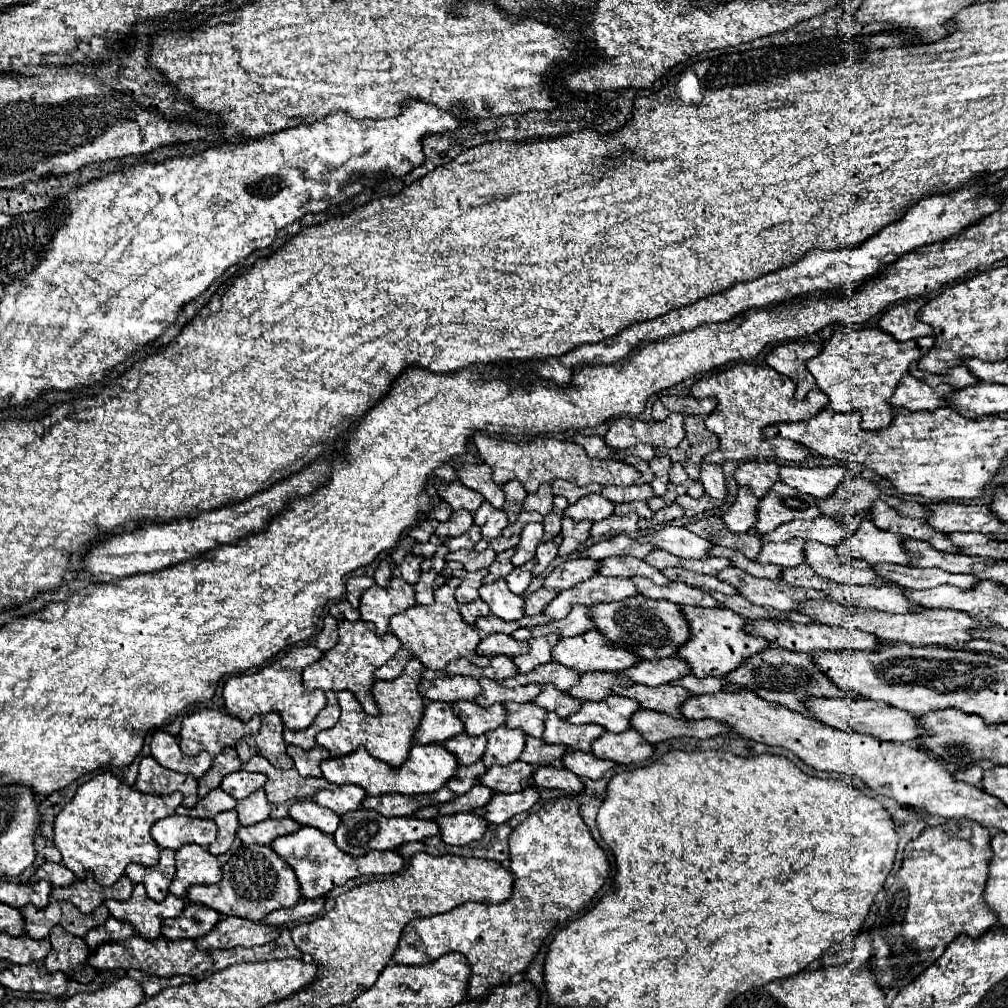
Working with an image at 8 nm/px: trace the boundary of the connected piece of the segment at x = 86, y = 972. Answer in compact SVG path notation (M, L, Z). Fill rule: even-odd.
M55 926L49 934L51 952L45 958L45 968L49 972L63 972L69 980L87 984L95 978L95 968L89 966L87 958L91 950L83 942L83 938L69 934L63 926Z

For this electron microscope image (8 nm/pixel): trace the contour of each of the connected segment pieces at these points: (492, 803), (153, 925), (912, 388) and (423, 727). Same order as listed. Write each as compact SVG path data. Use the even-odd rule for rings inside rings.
M525 788L513 794L493 794L493 798L485 806L473 810L473 814L481 816L489 824L503 824L515 814L527 812L537 800L539 792L535 788Z
M137 884L127 902L107 900L105 906L117 920L129 922L135 930L139 930L139 934L143 938L155 940L161 936L163 920L179 916L181 910L185 908L185 900L177 898L173 894L167 894L167 898L163 902L155 902L147 896L145 886Z
M907 374L897 384L893 396L889 398L889 404L897 406L897 408L905 408L909 412L923 412L923 410L933 412L935 408L945 404L945 396L949 392L953 392L953 388L949 384L941 384L937 388L931 388L929 384Z
M429 702L423 710L421 722L415 730L415 740L421 744L445 742L463 732L461 720L453 714L451 704L447 702Z

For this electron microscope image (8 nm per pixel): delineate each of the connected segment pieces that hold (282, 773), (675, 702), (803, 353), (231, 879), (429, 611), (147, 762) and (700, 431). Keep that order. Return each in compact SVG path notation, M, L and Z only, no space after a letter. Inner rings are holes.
M253 756L249 762L243 764L243 770L255 770L269 778L265 784L265 796L271 804L281 804L291 798L307 798L307 796L313 796L321 788L325 788L325 790L337 788L335 784L327 782L325 778L303 778L297 774L295 768L277 770L263 756Z
M643 684L615 686L613 692L619 694L619 696L627 696L627 698L637 700L639 706L645 708L645 710L663 712L663 714L669 714L673 718L683 718L679 706L691 696L681 686L671 686L671 684L661 684L657 688L643 686Z
M789 340L783 342L779 346L775 346L769 354L767 354L767 364L771 368L775 368L779 374L791 378L797 384L795 390L795 398L801 400L805 398L805 394L813 388L817 388L815 378L811 376L811 372L807 370L805 362L813 356L817 356L821 352L821 344L819 342L801 342L801 340Z
M253 844L241 846L223 866L223 878L211 886L189 886L187 898L193 904L205 904L223 916L241 916L247 920L261 920L277 908L289 908L301 900L299 882L291 866L281 860L269 846Z
M443 584L441 588L435 590L435 602L431 606L411 606L409 610L405 610L405 614L397 614L391 618L389 628L399 638L401 650L387 664L375 670L377 680L395 680L397 676L401 676L407 660L411 660L413 656L419 658L421 664L431 670L443 670L451 660L457 660L459 656L467 658L477 666L489 664L491 658L483 658L475 654L475 648L481 638L477 630L461 618L453 592L455 588L451 584Z
M147 756L141 760L139 764L139 776L137 776L137 790L139 792L145 792L145 794L157 794L157 796L163 796L163 794L173 794L173 792L181 792L183 794L183 806L185 808L193 808L197 804L197 780L193 776L187 776L187 774L177 774L173 770L167 770L163 768L155 758Z
M685 416L683 422L685 436L689 440L689 450L687 450L687 460L685 460L685 472L691 480L699 480L699 468L705 458L705 454L717 450L719 438L717 434L709 432L705 428L705 422L701 416Z

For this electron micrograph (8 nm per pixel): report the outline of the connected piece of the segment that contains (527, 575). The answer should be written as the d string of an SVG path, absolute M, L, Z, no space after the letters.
M533 560L531 562L527 562L527 564L523 564L523 566L517 566L517 568L513 568L513 574L509 574L505 580L507 580L507 584L509 584L509 590L513 592L513 594L523 594L525 590L527 590L527 586L531 584L531 578L533 578L533 574L531 574L531 570L533 570Z

